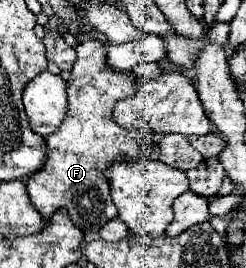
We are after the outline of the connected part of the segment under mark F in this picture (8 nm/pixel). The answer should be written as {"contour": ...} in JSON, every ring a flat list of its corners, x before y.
{"contour":[[87,40,75,48,77,60,67,80,69,110,63,124,47,136,47,158,39,172,27,178,27,192,33,206,43,220,57,208,67,208,71,220,87,234,99,232,99,228,117,216,117,208,111,200,111,188,103,172,119,160,143,160,153,154,157,144,147,140,139,130,127,130,113,120,113,106,117,100,127,100,137,94,139,83,133,72,119,72,107,64,107,46,101,40]]}

